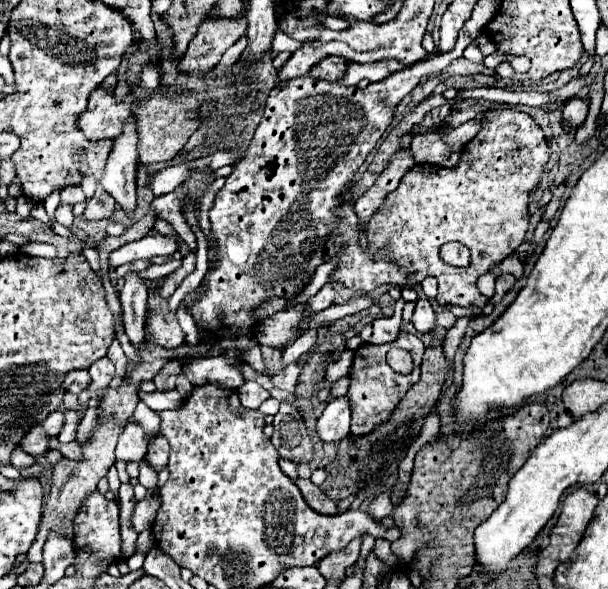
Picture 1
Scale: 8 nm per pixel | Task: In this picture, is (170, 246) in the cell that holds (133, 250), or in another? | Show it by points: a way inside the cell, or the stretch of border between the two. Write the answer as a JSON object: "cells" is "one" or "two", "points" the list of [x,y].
{"cells":"one","points":[[151,247]]}

